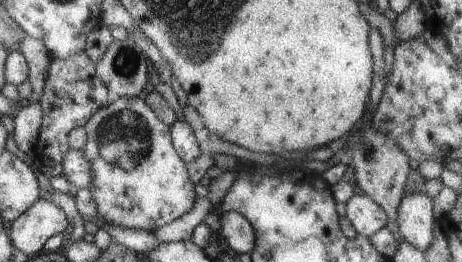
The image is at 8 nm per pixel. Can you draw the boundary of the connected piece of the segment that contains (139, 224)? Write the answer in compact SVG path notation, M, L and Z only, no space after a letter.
M121 97L109 102L83 126L87 133L83 151L92 168L89 188L106 225L155 232L194 207L194 184L174 149L170 127L140 97Z

